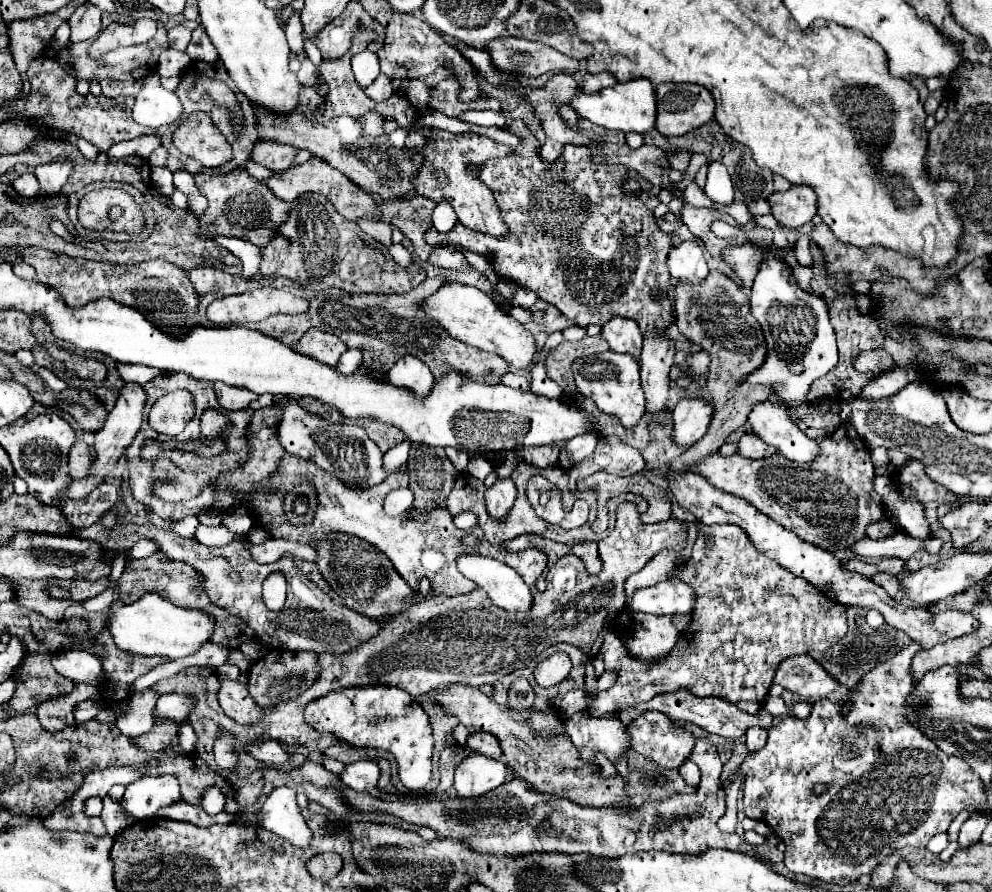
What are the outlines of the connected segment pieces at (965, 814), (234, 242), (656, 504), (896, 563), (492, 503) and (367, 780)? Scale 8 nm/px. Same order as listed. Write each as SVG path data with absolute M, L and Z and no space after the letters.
M969 808L969 810L963 810L963 812L961 812L961 814L959 814L959 816L953 820L953 824L949 826L949 838L951 838L951 840L957 840L957 832L959 832L961 824L963 824L963 822L965 822L965 820L967 820L967 818L973 814L973 812L975 812L973 808Z
M215 238L217 244L221 244L223 248L227 248L231 254L235 254L241 264L243 264L243 272L241 276L249 278L253 276L257 270L259 270L259 264L261 264L261 248L257 244L251 244L249 240L241 240L241 238Z
M669 496L649 498L649 510L645 512L643 524L655 524L655 522L663 522L663 520L669 520L669 518L671 518L671 500L669 500Z
M885 558L885 560L879 560L879 568L887 568L887 574L891 572L901 572L905 570L907 562L903 562L901 558Z
M497 478L495 484L485 490L485 502L489 514L495 518L507 516L511 504L515 502L515 496L517 496L515 482L511 478Z
M359 760L347 764L339 778L347 788L353 788L357 792L367 792L371 786L377 786L379 766L373 760Z

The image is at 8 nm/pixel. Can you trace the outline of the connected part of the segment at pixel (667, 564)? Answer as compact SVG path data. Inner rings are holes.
M653 556L643 570L631 574L625 582L626 605L631 602L631 592L635 592L635 588L655 586L674 576L677 562L679 562L679 556Z

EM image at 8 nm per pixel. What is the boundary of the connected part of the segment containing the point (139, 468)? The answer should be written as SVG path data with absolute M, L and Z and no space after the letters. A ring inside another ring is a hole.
M158 433L153 434L153 436L145 436L145 434L137 434L133 444L127 448L125 456L129 460L129 484L131 484L131 494L133 498L143 504L143 506L151 506L151 462L145 462L141 460L139 456L139 448L141 448L141 443L147 440L147 438L157 438L157 440L165 438L160 437Z

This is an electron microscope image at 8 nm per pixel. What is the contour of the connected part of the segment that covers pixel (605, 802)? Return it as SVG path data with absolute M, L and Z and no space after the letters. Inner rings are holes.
M449 684L447 688L437 688L425 692L429 700L439 704L445 712L457 716L467 728L475 730L491 730L503 748L503 756L507 758L507 766L515 774L515 778L521 778L527 782L527 786L533 792L541 794L553 794L559 798L567 798L571 802L583 804L583 806L631 806L627 802L625 784L621 774L603 778L601 768L583 762L577 748L573 746L571 738L567 734L553 734L553 732L541 732L537 734L527 722L517 720L515 714L507 712L505 706L499 706L489 700L487 694L483 694L475 686L465 684Z

